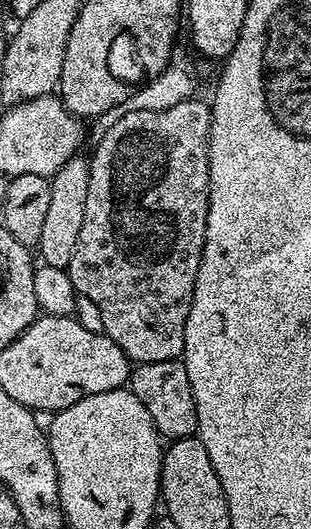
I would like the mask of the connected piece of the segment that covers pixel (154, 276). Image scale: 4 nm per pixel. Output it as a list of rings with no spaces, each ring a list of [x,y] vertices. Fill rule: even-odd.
[[[192,99],[161,111],[132,109],[124,114],[108,127],[95,154],[90,154],[85,223],[81,223],[81,235],[77,235],[77,247],[73,247],[73,259],[66,270],[76,294],[95,304],[102,332],[125,351],[132,363],[173,361],[183,356],[185,323],[203,258],[211,107],[206,100]]]

